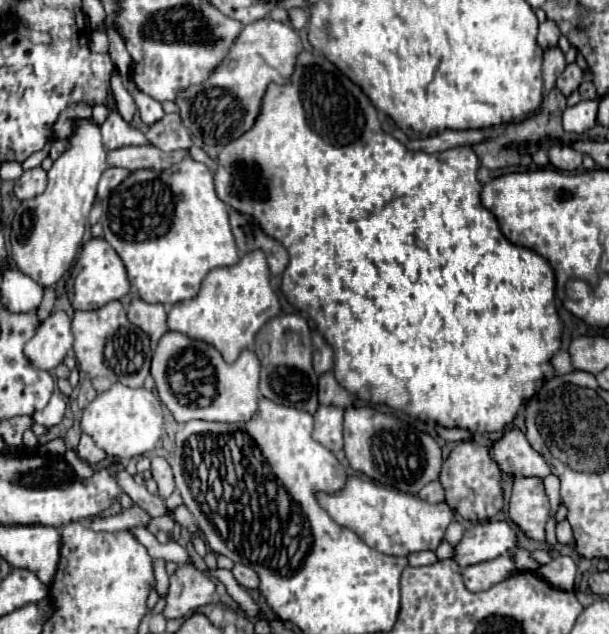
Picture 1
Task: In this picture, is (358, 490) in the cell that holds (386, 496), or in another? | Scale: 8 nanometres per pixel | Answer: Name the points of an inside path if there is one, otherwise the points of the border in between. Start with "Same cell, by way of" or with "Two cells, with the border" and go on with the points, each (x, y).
Same cell, by way of (370, 495)

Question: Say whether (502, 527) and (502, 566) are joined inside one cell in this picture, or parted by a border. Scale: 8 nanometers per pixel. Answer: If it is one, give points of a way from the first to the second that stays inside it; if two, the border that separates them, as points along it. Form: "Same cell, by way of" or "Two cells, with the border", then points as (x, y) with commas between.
Two cells, with the border (462, 568), (468, 567), (469, 565), (476, 565), (477, 563), (483, 563), (483, 561), (490, 561), (491, 559), (496, 559), (501, 555), (511, 554)

